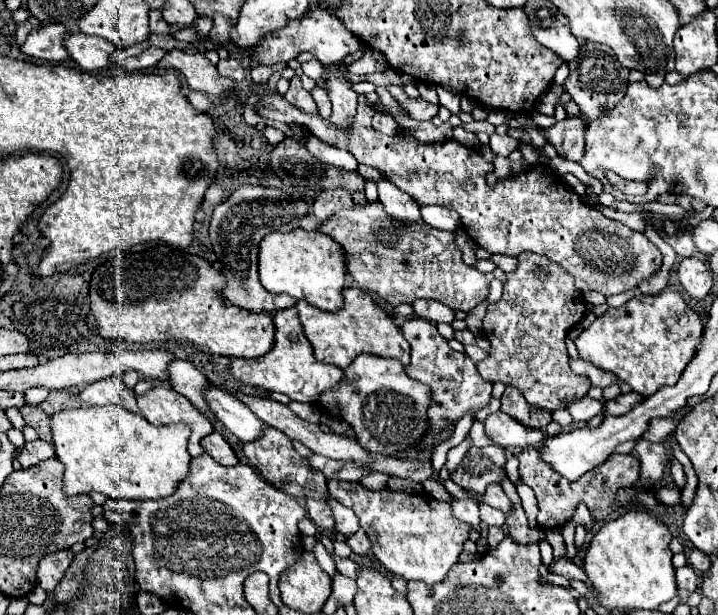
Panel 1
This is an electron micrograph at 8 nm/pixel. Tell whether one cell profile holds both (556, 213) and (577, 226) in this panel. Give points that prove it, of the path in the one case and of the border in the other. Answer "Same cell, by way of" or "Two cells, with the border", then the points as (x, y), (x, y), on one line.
Same cell, by way of (562, 218)

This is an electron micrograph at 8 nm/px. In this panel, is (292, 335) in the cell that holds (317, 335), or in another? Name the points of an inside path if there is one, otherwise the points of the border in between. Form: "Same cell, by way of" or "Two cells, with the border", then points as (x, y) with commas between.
Two cells, with the border (294, 307), (298, 312), (304, 335), (306, 335), (310, 345), (312, 345), (314, 357), (322, 363), (335, 365), (343, 370)

